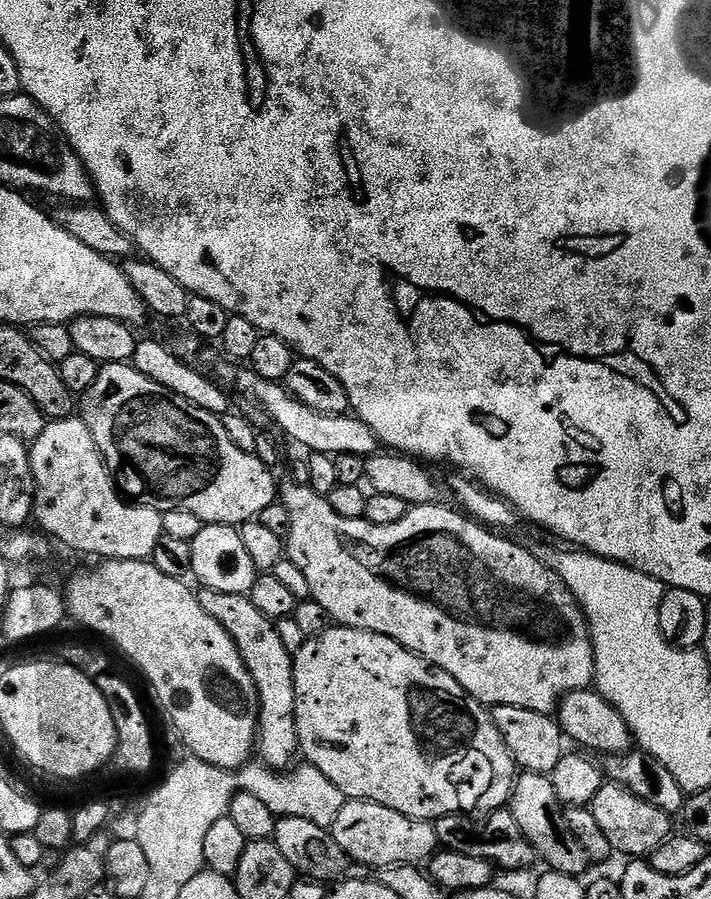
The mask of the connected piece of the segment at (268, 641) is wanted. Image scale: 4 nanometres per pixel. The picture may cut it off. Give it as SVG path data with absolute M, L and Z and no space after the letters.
M200 588L198 595L202 602L202 610L210 614L228 631L230 638L238 646L242 654L242 662L250 670L260 695L258 709L258 756L261 756L275 770L288 770L300 752L300 739L296 733L296 691L294 690L294 670L292 669L293 653L282 646L282 638L278 638L275 623L254 606L248 596L238 594L222 594L218 590Z

